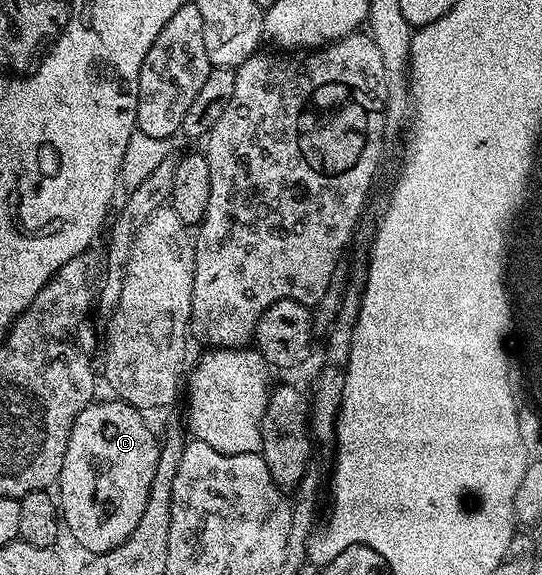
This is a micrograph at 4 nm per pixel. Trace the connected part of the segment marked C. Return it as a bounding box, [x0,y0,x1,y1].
[55,397,161,556]

